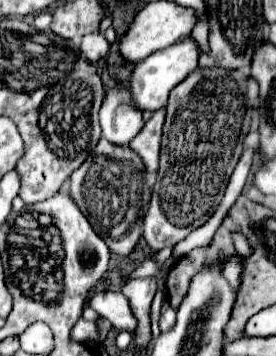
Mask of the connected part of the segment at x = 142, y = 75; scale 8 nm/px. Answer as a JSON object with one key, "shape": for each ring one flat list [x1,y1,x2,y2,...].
{"shape":[[182,39,178,43,174,43,168,49,156,51,150,57,146,57,142,63,138,63,132,69,130,75,130,83,128,83,128,91,132,95,132,103,138,111,156,111,162,109,166,105,166,99,170,95,170,91,188,75,192,73,192,69,198,69,198,45,192,39]]}

